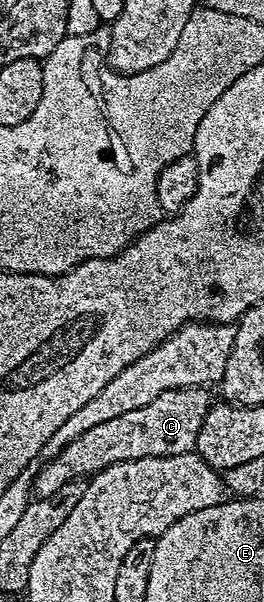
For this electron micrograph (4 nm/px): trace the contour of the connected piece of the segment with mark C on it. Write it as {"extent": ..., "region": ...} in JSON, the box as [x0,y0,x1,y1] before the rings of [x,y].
{"extent":[34,386,213,498],"region":[[[202,386],[166,390],[161,392],[161,396],[157,396],[157,400],[145,404],[145,408],[133,408],[133,412],[125,412],[125,416],[117,416],[106,424],[96,424],[94,428],[89,428],[89,432],[81,432],[81,436],[77,436],[77,440],[73,440],[56,458],[45,463],[42,467],[44,470],[34,479],[34,493],[40,498],[48,498],[57,493],[65,484],[90,479],[92,476],[100,474],[105,468],[125,460],[181,456],[192,453],[197,440],[197,432],[201,432],[201,424],[213,405],[213,399],[207,393],[208,391]]]}

